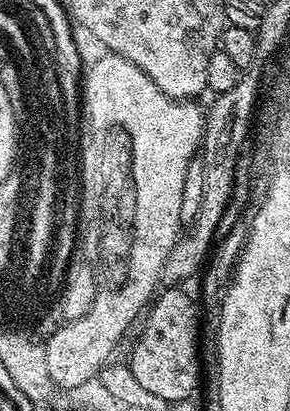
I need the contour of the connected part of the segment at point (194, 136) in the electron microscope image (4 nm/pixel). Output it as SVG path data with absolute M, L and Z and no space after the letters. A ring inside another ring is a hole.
M110 52L104 53L102 55L104 58L99 58L95 63L90 63L89 69L86 71L85 79L85 109L82 111L81 117L81 193L79 195L79 218L78 218L78 229L81 231L81 250L83 248L84 252L88 254L89 263L94 270L95 280L96 280L96 295L93 296L92 306L89 308L87 314L83 314L80 319L70 319L67 321L64 327L61 327L54 332L54 334L49 335L45 338L45 345L42 347L43 349L43 357L42 357L42 365L45 367L45 378L48 383L52 387L60 386L61 389L65 390L65 392L72 392L77 389L77 387L87 380L90 377L93 377L95 374L99 373L99 370L106 366L108 363L112 361L113 356L111 353L114 352L115 349L119 346L119 341L122 340L123 337L127 334L127 329L130 328L131 325L135 322L135 317L138 316L148 307L148 304L156 297L157 289L155 290L155 285L158 284L159 278L162 279L164 277L163 273L163 265L167 262L167 257L169 256L169 252L175 246L175 242L181 236L181 192L185 188L185 172L189 168L189 164L194 158L200 153L201 147L203 145L203 134L204 134L204 119L205 119L205 110L202 106L199 107L200 104L195 100L180 100L178 98L170 98L169 96L165 96L165 92L161 92L161 88L157 88L157 84L153 84L153 80L149 80L149 76L145 76L145 72L141 72L141 68L137 68L137 64L133 64L129 60L125 60L120 54L113 54Z

